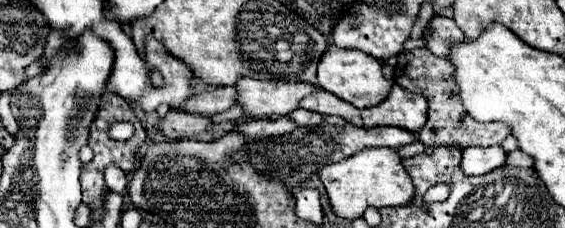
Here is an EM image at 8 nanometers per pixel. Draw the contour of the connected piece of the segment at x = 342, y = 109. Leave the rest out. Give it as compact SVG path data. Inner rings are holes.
M317 91L317 93L311 93L309 97L303 97L299 107L307 109L307 111L317 111L321 115L339 115L345 121L349 121L351 125L361 125L361 117L359 117L357 109L355 109L357 119L351 119L349 117L351 105L347 101L339 101L337 97L333 97L331 93L325 93L325 91Z

